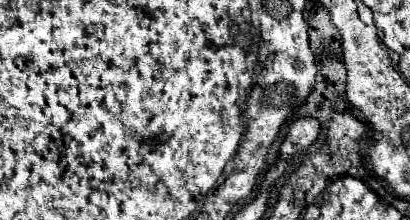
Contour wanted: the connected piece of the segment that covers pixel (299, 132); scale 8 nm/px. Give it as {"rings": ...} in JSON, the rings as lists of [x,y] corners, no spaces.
{"rings":[[[300,117],[292,121],[288,135],[280,147],[280,157],[292,157],[306,151],[316,143],[320,135],[320,123],[314,117]]]}

